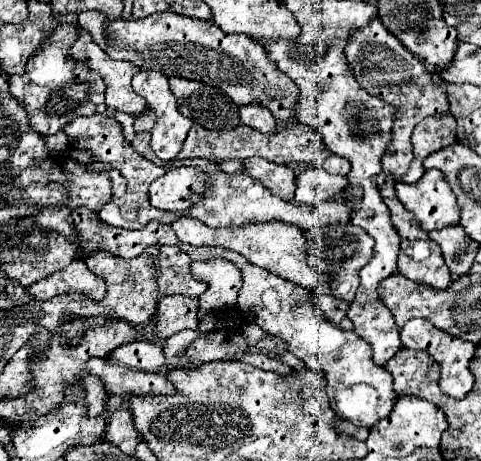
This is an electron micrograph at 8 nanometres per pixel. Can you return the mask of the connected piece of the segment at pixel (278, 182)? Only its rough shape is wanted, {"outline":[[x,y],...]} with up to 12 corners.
{"outline":[[260,157],[218,163],[248,173],[280,199],[294,201],[296,175]]}

